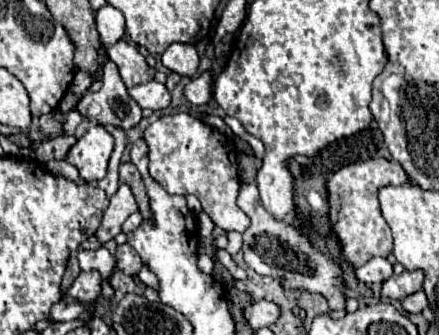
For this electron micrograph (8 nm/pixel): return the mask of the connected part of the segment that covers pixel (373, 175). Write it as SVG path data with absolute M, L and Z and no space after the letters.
M378 156L362 160L362 162L346 164L328 178L326 182L326 192L330 196L328 218L332 224L334 236L338 238L342 246L344 258L352 264L354 270L364 266L374 256L386 258L392 252L390 226L380 214L378 190L382 186L400 186L406 182L408 182L408 174L402 170L400 164L378 158Z

